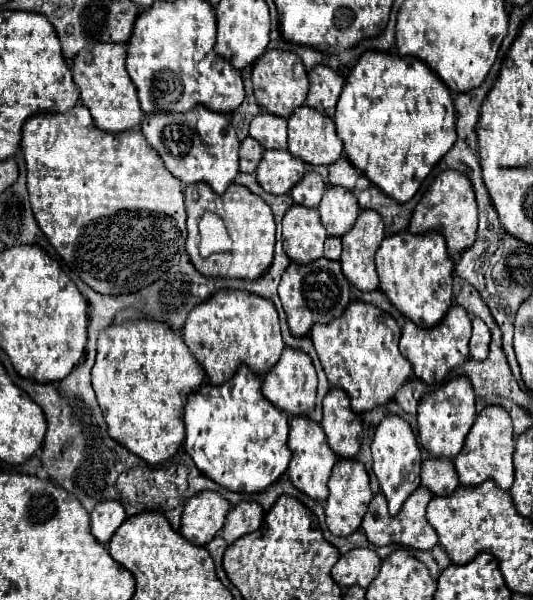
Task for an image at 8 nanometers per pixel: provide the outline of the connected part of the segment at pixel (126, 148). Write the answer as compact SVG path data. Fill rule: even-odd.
M78 103L76 107L72 107L66 113L36 113L30 119L26 119L26 123L22 127L22 143L20 145L22 145L26 167L28 167L28 193L30 193L30 205L32 205L34 217L36 217L40 229L44 231L44 235L48 237L48 241L52 243L52 247L64 259L64 263L88 287L92 287L94 291L104 293L104 295L134 293L134 291L140 291L142 287L146 287L146 285L158 281L170 267L178 265L180 257L186 253L186 249L184 249L184 243L186 243L186 211L184 211L182 181L174 179L174 175L170 175L170 171L166 171L162 157L158 155L158 151L154 151L146 143L140 129L128 129L128 131L122 131L122 133L100 131L94 125L88 107Z

